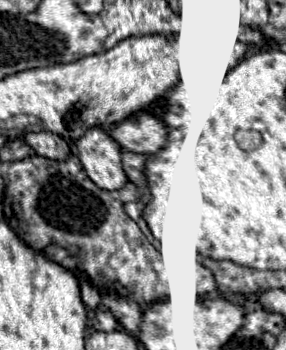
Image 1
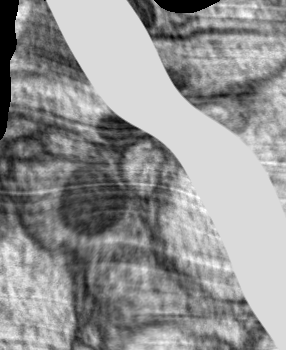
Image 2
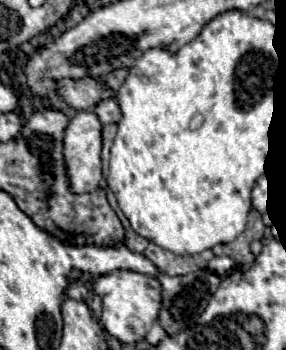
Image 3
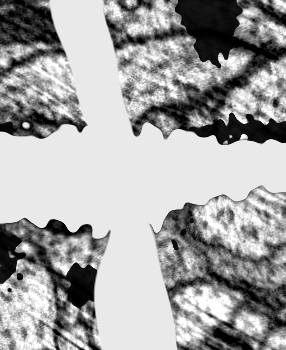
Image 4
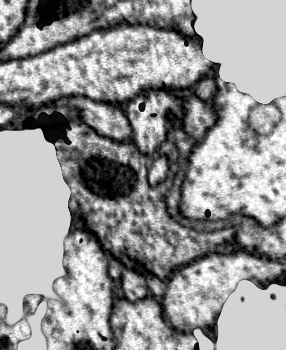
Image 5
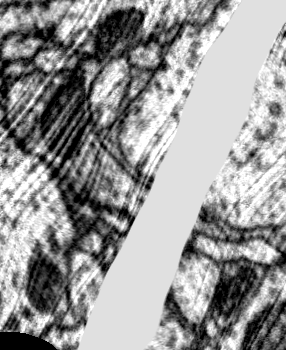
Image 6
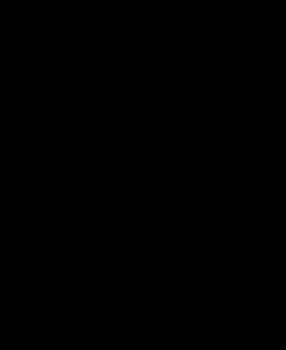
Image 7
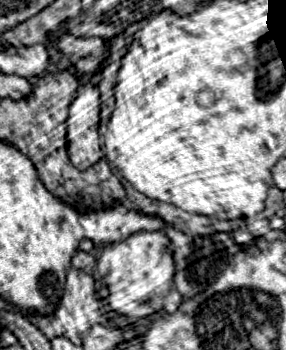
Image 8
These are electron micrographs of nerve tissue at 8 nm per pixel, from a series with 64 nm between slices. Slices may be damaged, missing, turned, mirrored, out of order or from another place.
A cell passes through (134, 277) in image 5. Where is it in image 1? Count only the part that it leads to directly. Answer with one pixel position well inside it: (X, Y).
(104, 321)

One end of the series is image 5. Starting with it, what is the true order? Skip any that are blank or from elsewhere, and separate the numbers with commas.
5, 4, 1, 2, 6, 3, 8

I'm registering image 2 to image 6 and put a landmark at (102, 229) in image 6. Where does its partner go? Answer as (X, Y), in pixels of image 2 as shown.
(97, 320)

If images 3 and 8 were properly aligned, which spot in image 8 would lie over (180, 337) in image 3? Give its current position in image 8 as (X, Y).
(197, 309)

